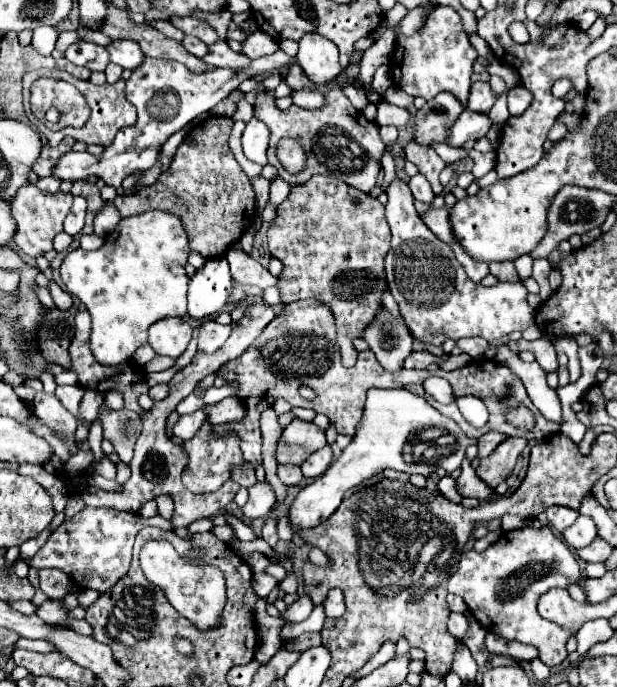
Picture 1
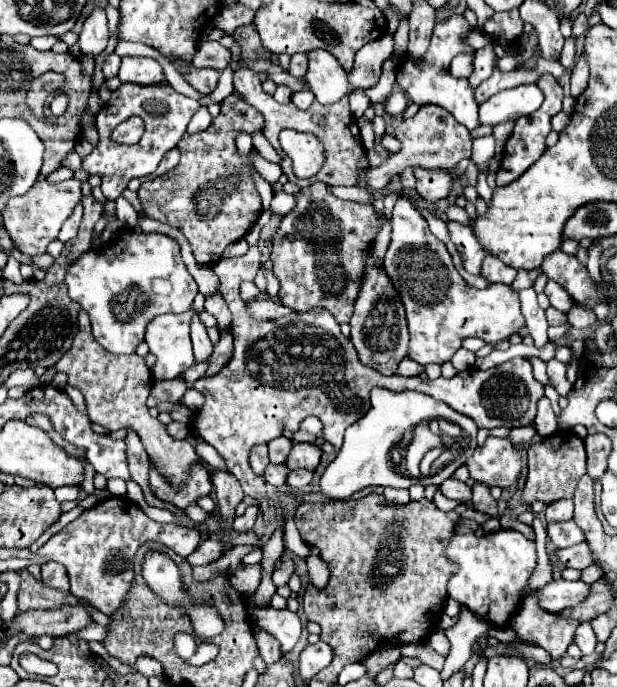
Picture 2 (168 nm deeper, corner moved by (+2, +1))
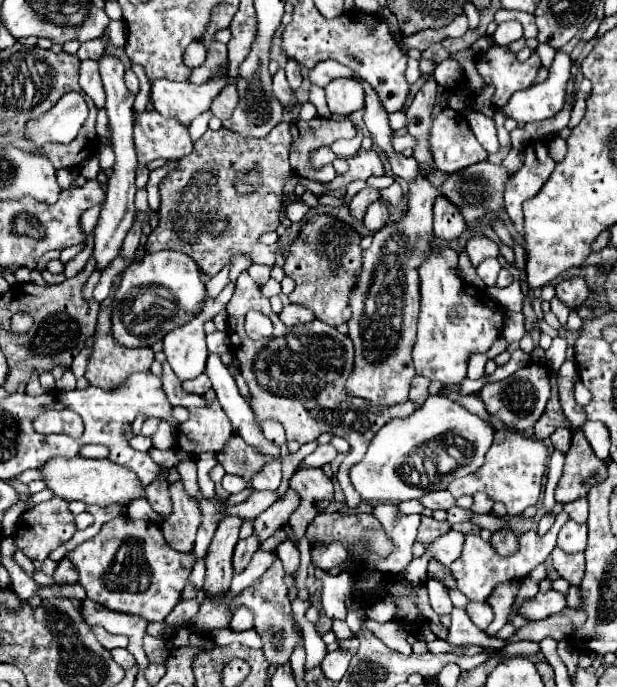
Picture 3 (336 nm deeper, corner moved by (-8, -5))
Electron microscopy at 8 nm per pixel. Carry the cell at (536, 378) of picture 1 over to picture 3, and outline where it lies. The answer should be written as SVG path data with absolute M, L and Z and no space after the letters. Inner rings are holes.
M567 428L555 430L555 432L551 434L551 444L553 444L555 450L567 454L567 450L569 450L569 446L571 446L571 432L569 432Z

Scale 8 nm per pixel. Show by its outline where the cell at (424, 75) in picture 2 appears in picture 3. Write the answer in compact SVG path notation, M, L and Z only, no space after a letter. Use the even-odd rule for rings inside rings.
M469 112L467 116L469 128L473 130L475 138L479 140L479 144L487 150L487 154L495 154L501 146L497 140L497 132L495 132L495 122L487 116L483 116L481 112Z

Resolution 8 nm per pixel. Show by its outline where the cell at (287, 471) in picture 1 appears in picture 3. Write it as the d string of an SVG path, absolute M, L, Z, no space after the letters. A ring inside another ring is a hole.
M267 462L257 474L251 478L251 486L255 490L277 490L281 484L281 462Z

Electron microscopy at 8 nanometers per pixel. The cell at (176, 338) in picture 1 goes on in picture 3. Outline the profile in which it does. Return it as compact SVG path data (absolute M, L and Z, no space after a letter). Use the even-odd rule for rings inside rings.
M229 282L229 284L223 288L223 292L221 292L215 300L211 300L211 298L207 296L207 298L205 298L205 308L203 308L201 314L197 314L189 324L171 330L171 334L167 334L167 336L163 338L163 352L165 352L165 356L167 356L167 362L171 364L175 376L177 376L181 382L183 382L183 380L193 380L193 378L197 378L197 376L205 370L205 362L207 362L209 352L207 352L207 346L205 346L205 330L203 330L203 324L205 324L205 320L213 320L213 316L215 316L217 312L221 312L221 308L227 306L227 302L229 302L231 296L233 296L233 290L235 290L235 282Z

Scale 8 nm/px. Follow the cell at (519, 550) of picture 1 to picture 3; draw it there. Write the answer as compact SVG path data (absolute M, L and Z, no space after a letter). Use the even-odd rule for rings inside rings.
M561 510L556 517L554 526L545 536L539 536L539 534L533 532L533 530L531 530L531 532L525 532L525 534L519 538L519 552L513 554L513 556L507 556L507 558L495 554L493 546L489 546L489 542L481 540L479 534L467 534L461 558L451 564L451 574L453 574L455 582L457 582L457 588L459 588L469 600L485 602L485 600L491 596L491 592L495 590L497 584L509 582L509 580L515 578L515 576L525 576L525 574L529 574L535 566L539 566L541 562L545 562L545 560L549 558L551 550L556 546L557 536L561 527L570 520L565 510Z

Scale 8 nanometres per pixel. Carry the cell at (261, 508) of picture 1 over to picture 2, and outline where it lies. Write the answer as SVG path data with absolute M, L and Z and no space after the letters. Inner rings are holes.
M257 504L247 506L245 514L239 516L239 518L235 518L233 528L235 528L237 532L247 532L247 530L251 530L253 524L255 524L255 520L257 520L257 514L259 514L259 506L257 506Z

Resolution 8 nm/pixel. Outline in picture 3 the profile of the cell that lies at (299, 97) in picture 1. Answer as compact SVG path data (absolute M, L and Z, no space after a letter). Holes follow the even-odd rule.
M279 69L279 72L273 76L272 86L275 98L281 100L285 109L289 109L292 104L299 104L293 96L294 91L289 86L284 69Z

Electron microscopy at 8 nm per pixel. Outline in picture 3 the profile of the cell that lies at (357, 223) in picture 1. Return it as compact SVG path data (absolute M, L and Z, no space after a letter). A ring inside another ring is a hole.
M313 214L299 236L289 248L285 260L285 274L295 280L295 290L289 294L293 304L303 304L315 310L315 316L329 326L345 324L351 318L351 308L347 306L347 294L355 282L355 274L359 274L361 266L361 248L359 234L351 230L347 224L339 222L327 214Z

